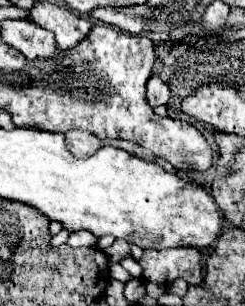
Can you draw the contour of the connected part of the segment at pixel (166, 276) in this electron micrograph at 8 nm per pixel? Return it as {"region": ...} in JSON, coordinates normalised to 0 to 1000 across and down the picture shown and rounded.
{"region":[[[694,810],[694,817],[588,817],[563,843],[580,869],[580,908],[596,922],[629,922],[653,935],[694,935],[718,908],[751,908],[767,928],[808,935],[824,928],[824,837],[800,810]]]}

